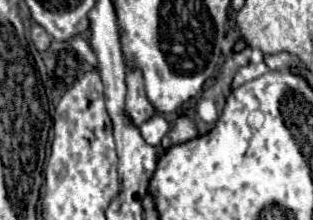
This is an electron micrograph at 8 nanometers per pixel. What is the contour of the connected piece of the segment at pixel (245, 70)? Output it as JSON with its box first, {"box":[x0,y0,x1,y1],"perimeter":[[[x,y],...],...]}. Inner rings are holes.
{"box":[232,63,268,87],"perimeter":[[[250,63],[248,67],[242,67],[242,69],[236,73],[236,77],[234,77],[234,81],[232,81],[232,87],[240,87],[242,83],[252,81],[252,79],[264,75],[266,71],[268,71],[268,67],[266,67],[264,63],[260,63],[260,65],[252,65],[252,63]]]}

